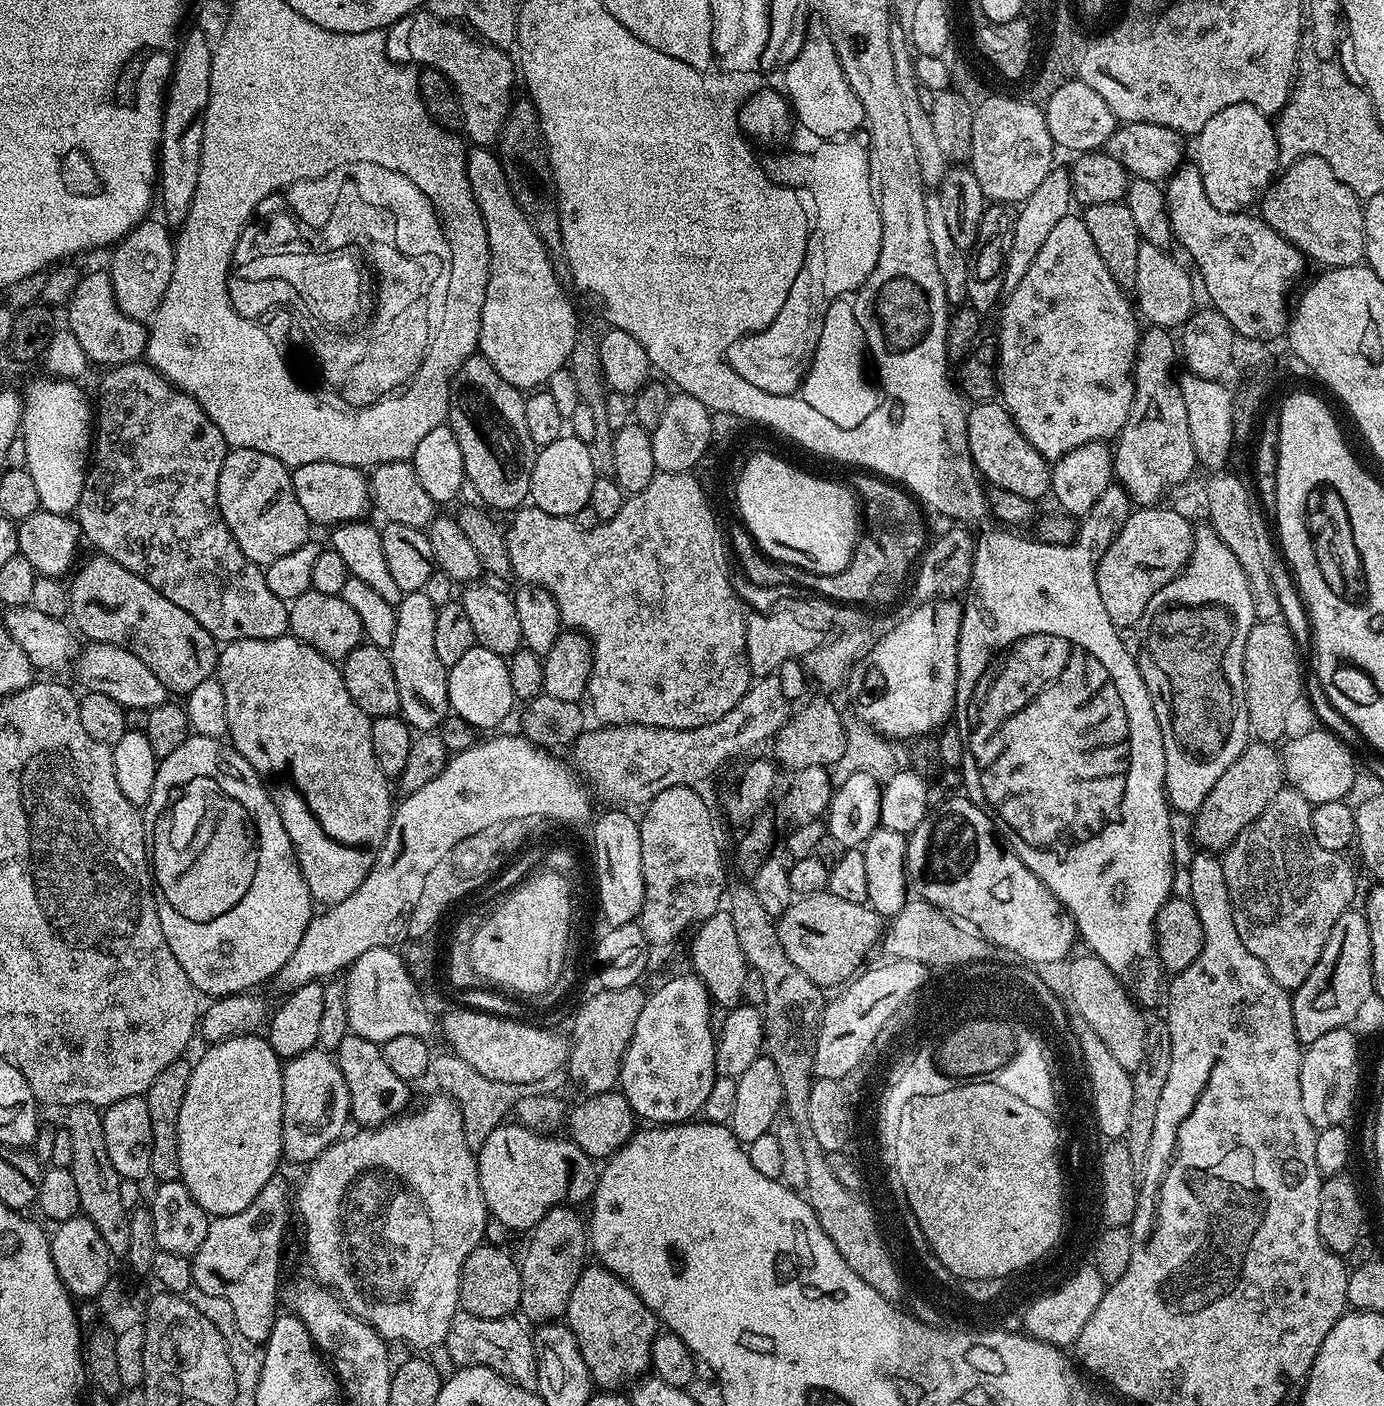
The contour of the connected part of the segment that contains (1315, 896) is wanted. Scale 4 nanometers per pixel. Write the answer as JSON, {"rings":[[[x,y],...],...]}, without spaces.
{"rings":[[[1291,786],[1281,788],[1280,793],[1270,802],[1270,806],[1266,806],[1266,810],[1262,810],[1259,818],[1245,832],[1238,834],[1236,841],[1227,848],[1222,856],[1226,886],[1230,890],[1234,926],[1238,926],[1238,938],[1242,938],[1246,950],[1250,950],[1250,954],[1254,954],[1254,958],[1258,958],[1258,962],[1262,962],[1262,966],[1266,966],[1266,970],[1270,970],[1270,978],[1274,978],[1274,982],[1278,982],[1278,986],[1289,990],[1294,990],[1298,986],[1302,986],[1302,982],[1306,982],[1310,970],[1314,970],[1318,958],[1322,958],[1322,950],[1330,938],[1330,930],[1334,930],[1334,922],[1338,922],[1338,918],[1342,918],[1342,914],[1353,907],[1352,899],[1356,896],[1356,876],[1352,873],[1351,866],[1343,860],[1345,857],[1341,853],[1331,852],[1318,846],[1318,838],[1312,829],[1313,807],[1314,805],[1309,800],[1302,798],[1302,794],[1296,788]]]}

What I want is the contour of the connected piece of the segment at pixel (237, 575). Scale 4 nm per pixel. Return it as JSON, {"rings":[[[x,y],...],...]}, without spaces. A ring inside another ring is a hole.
{"rings":[[[147,362],[118,364],[105,372],[108,373],[105,374],[104,381],[100,384],[100,401],[95,401],[94,404],[94,451],[90,456],[88,474],[84,477],[82,498],[74,513],[74,519],[80,526],[83,539],[87,543],[89,540],[96,547],[93,549],[99,555],[109,556],[114,562],[126,566],[126,570],[138,574],[138,578],[150,582],[150,586],[154,586],[154,590],[158,590],[158,594],[170,598],[170,602],[174,602],[174,606],[182,606],[182,610],[186,610],[186,614],[190,614],[190,618],[197,620],[217,642],[269,640],[285,635],[289,631],[289,605],[278,599],[270,590],[270,586],[266,586],[264,568],[255,564],[250,558],[246,558],[246,554],[242,554],[238,542],[234,542],[220,513],[218,474],[222,474],[222,462],[230,451],[229,444],[222,438],[222,430],[218,430],[218,426],[214,426],[214,422],[208,417],[206,410],[202,410],[202,406],[198,406],[198,402],[194,402],[194,398],[190,398],[190,394],[186,394],[180,388],[175,388],[161,372],[156,371]]]}

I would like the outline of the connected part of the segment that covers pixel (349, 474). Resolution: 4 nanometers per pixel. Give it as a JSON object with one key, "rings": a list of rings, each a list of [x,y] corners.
{"rings":[[[310,462],[291,469],[291,474],[294,494],[313,525],[349,524],[361,519],[364,511],[369,511],[368,476],[361,469],[342,466],[338,462]]]}

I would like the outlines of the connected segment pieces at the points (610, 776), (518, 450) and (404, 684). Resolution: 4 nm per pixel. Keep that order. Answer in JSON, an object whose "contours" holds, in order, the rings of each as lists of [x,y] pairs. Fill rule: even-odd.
{"contours":[[[[775,675],[753,679],[746,694],[742,694],[742,698],[738,698],[738,706],[734,706],[734,710],[730,710],[730,714],[718,718],[718,722],[710,722],[690,730],[651,728],[641,724],[609,724],[596,726],[593,732],[592,729],[585,730],[577,738],[575,744],[571,745],[571,767],[578,773],[579,779],[597,797],[600,795],[604,800],[613,800],[616,803],[613,805],[616,806],[628,806],[624,804],[644,806],[667,788],[680,785],[699,785],[699,780],[714,775],[727,760],[732,760],[735,756],[740,756],[743,752],[758,747],[763,740],[771,741],[776,733],[784,727],[786,717],[789,715],[788,700],[784,697],[784,692],[780,689],[780,684],[776,679]]],[[[479,354],[462,362],[462,370],[450,382],[446,423],[462,449],[467,483],[480,495],[479,503],[489,509],[515,510],[530,496],[530,478],[538,449],[530,438],[530,430],[526,430],[524,397],[521,389],[510,386]]],[[[421,590],[409,592],[395,605],[396,625],[390,649],[394,682],[398,682],[399,715],[409,728],[420,734],[432,734],[450,714],[448,706],[448,669],[438,662],[434,650],[436,609]]]]}

